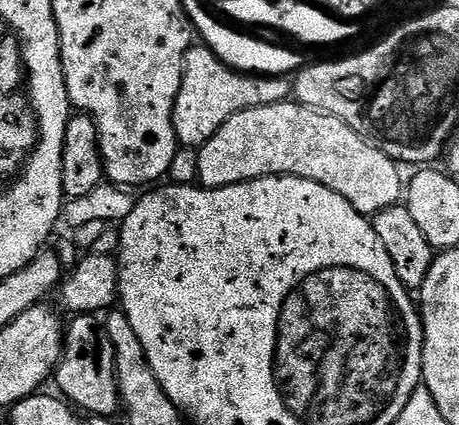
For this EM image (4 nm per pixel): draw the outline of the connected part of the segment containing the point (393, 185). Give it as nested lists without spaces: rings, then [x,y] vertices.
[[[295,101],[262,105],[234,113],[226,125],[222,125],[222,129],[218,129],[218,133],[214,133],[214,137],[199,148],[199,153],[199,182],[205,187],[229,187],[235,183],[249,183],[252,179],[267,179],[270,175],[293,175],[326,185],[326,189],[350,201],[357,213],[369,217],[387,207],[397,206],[406,191],[405,180],[400,180],[401,168],[395,159],[366,142],[338,117],[315,111],[313,107],[304,107]]]

